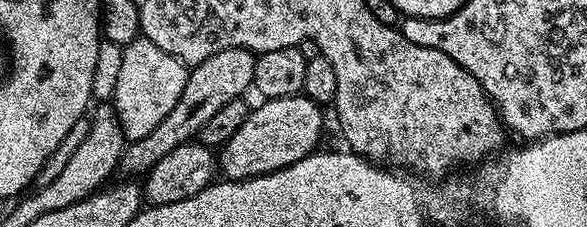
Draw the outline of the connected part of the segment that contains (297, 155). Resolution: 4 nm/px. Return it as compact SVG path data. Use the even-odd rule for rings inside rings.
M305 94L292 95L291 97L279 97L278 99L266 99L264 101L258 102L258 107L254 106L249 112L247 121L243 121L243 125L239 125L239 129L235 129L235 133L231 133L231 137L224 143L222 147L219 148L219 171L226 180L236 181L239 179L254 179L260 175L266 175L267 173L275 173L279 169L284 167L290 167L295 165L295 161L303 161L303 157L314 154L318 150L319 144L317 142L321 139L321 130L325 127L325 119L321 116L321 111L323 111L322 104L311 101L306 97Z

